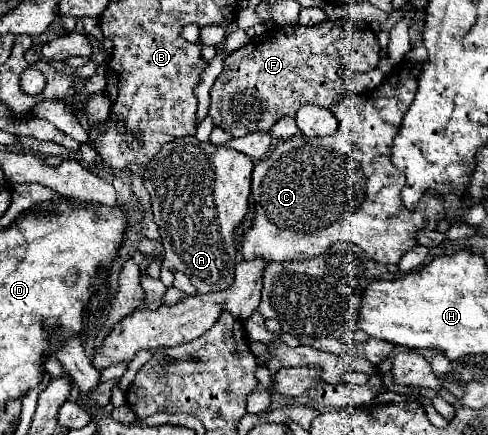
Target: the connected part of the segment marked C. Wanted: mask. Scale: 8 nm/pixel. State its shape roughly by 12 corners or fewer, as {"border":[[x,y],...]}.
{"border":[[420,63],[256,163],[244,259],[334,241],[396,265],[446,217],[402,205],[392,141]]}

